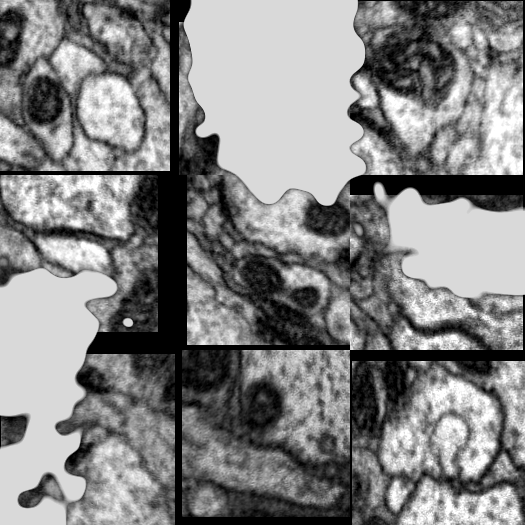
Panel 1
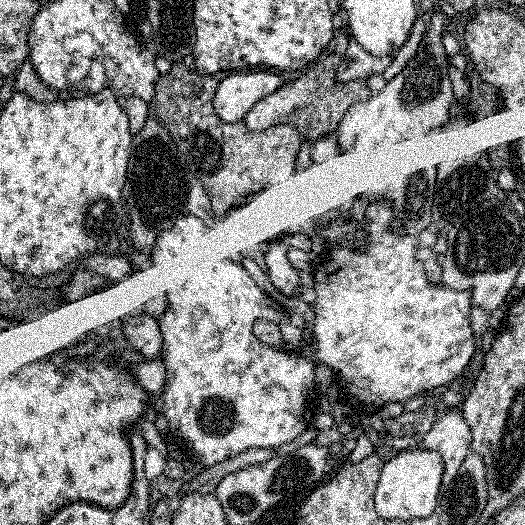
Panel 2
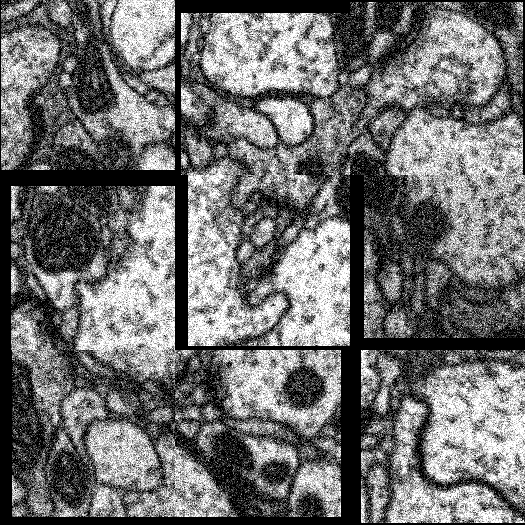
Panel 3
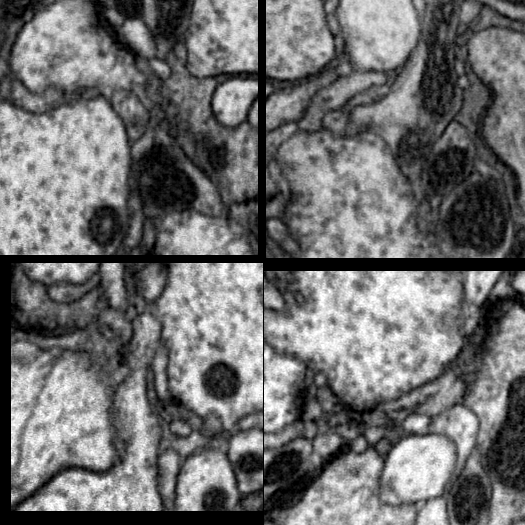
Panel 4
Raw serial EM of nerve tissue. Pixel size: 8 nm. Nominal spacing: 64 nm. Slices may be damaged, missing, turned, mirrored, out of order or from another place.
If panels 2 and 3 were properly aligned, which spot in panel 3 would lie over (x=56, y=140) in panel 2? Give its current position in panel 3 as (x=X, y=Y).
(x=467, y=161)

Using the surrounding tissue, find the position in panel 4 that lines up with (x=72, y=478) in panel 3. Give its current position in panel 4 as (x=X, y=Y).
(x=464, y=495)

